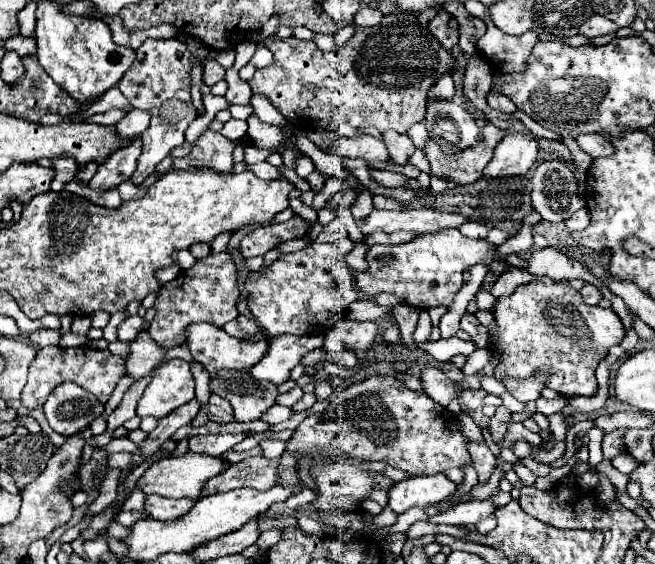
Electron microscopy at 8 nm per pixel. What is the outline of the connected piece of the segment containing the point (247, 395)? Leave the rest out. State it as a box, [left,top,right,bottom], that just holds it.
[210,370,278,422]

